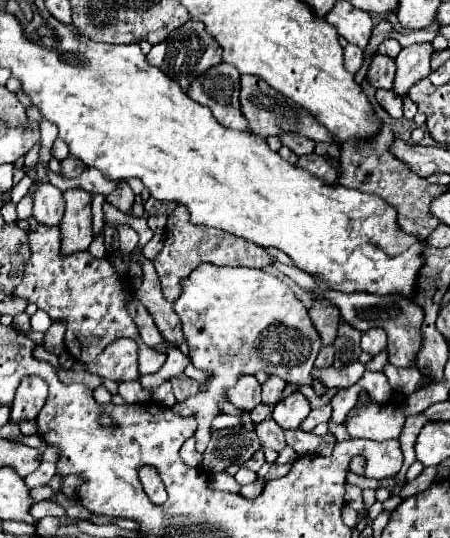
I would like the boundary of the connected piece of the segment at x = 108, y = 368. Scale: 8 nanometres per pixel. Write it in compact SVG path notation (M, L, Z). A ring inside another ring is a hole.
M120 338L108 344L94 362L86 364L86 370L114 382L138 380L138 344L134 340Z

